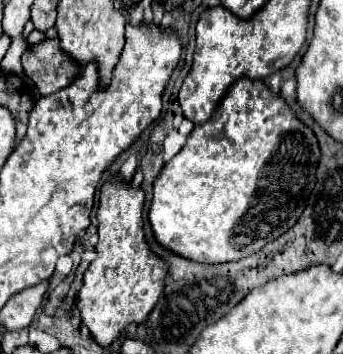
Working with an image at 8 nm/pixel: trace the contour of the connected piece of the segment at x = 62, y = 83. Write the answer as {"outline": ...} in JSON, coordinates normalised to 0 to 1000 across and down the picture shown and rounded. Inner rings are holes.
{"outline":[[[131,110],[85,127],[61,161],[67,201],[108,240],[120,268],[149,268],[195,246],[236,206],[236,189],[172,133],[172,110]]]}

